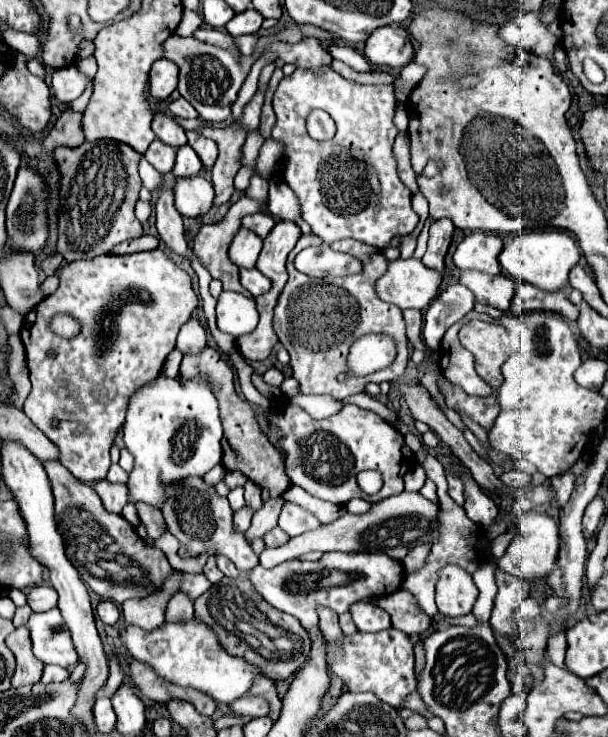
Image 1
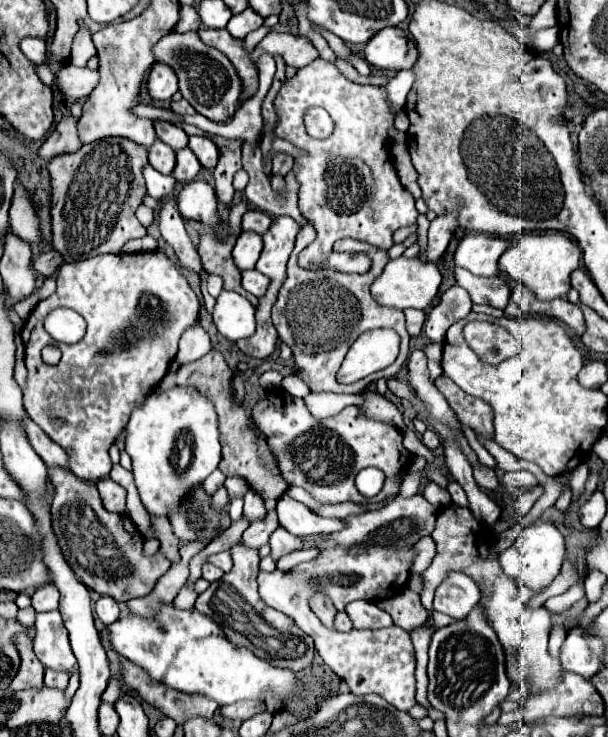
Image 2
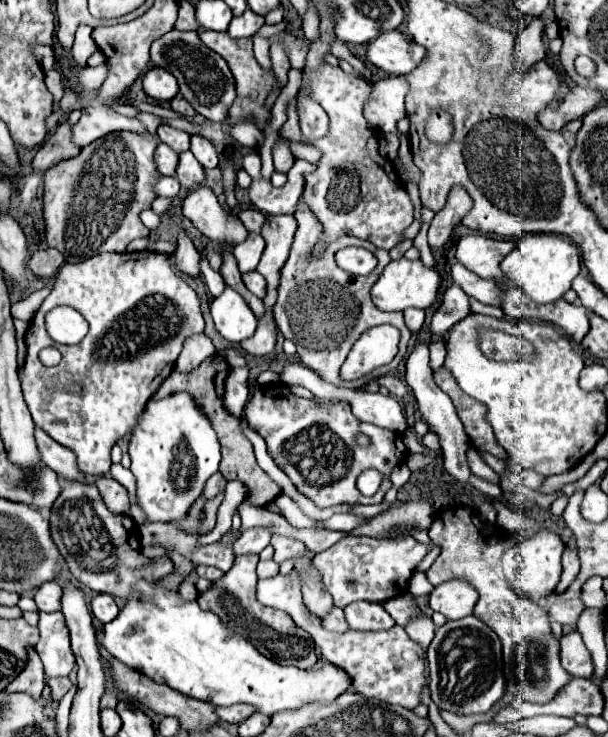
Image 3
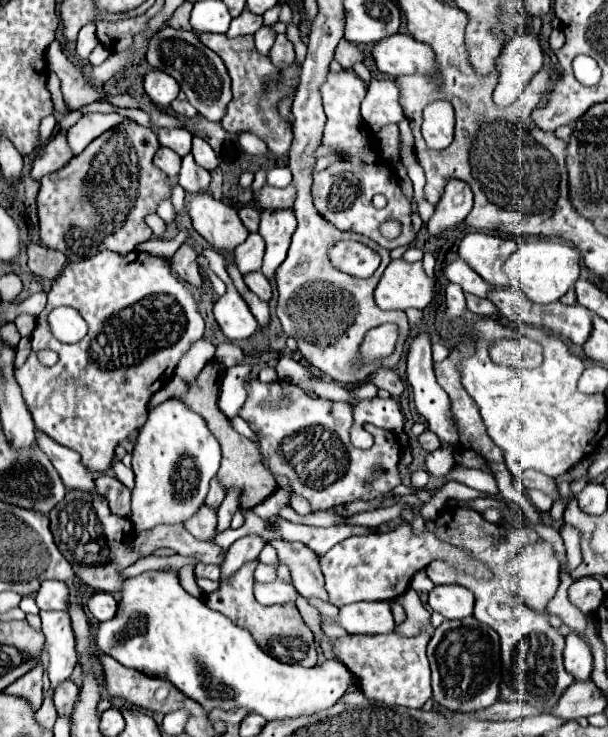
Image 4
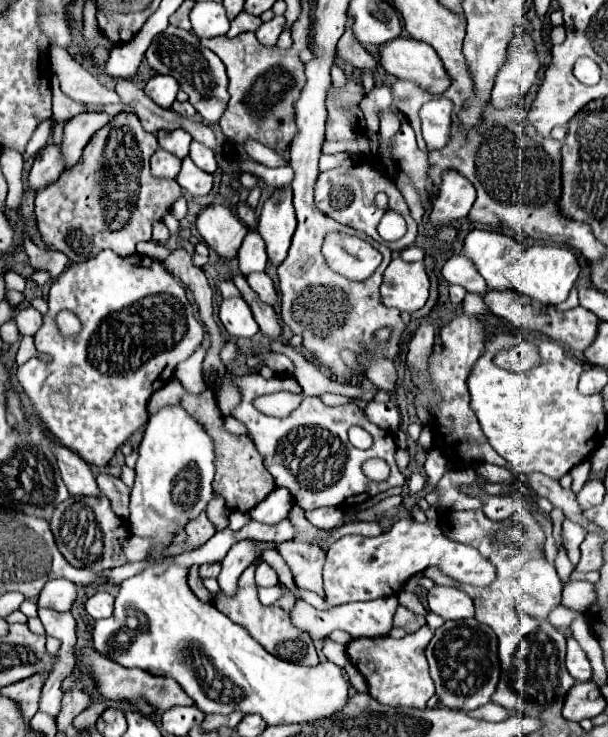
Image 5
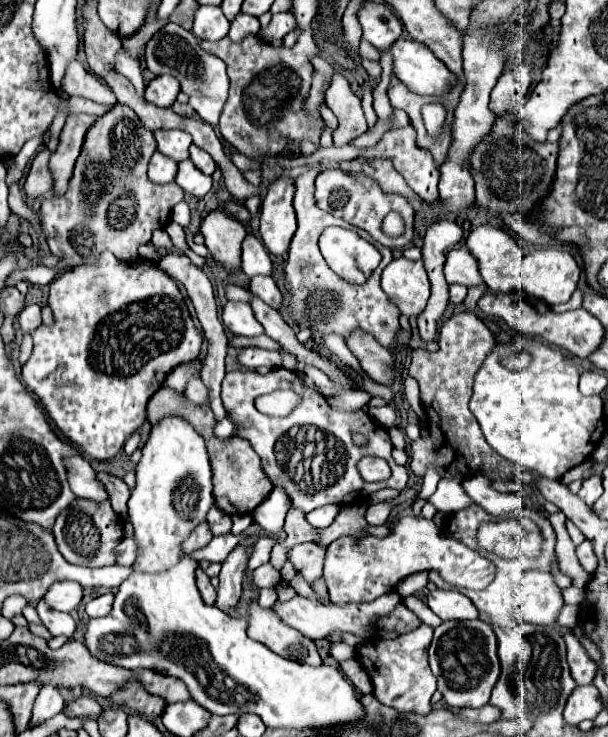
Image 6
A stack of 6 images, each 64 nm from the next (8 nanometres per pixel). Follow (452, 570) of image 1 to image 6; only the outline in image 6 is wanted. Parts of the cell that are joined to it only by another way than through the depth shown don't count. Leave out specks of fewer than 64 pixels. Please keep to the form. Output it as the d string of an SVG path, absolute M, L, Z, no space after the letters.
M434 590L428 594L430 610L442 620L474 620L478 610L470 598L458 590Z

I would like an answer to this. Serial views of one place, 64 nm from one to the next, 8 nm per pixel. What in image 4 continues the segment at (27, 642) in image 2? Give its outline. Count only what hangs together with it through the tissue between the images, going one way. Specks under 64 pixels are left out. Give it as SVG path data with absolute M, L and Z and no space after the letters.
M38 664L34 670L24 674L16 682L12 682L4 692L10 696L20 696L20 698L28 700L30 708L34 708L34 712L36 712L44 700L44 696L42 696L42 664Z

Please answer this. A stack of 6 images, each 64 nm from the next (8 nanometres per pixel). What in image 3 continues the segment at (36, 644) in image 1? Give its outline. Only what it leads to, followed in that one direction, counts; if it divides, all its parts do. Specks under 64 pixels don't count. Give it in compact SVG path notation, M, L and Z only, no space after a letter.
M40 612L40 642L36 644L36 652L44 662L44 670L48 678L68 676L74 666L76 658L72 656L70 648L70 634L64 622L62 612Z

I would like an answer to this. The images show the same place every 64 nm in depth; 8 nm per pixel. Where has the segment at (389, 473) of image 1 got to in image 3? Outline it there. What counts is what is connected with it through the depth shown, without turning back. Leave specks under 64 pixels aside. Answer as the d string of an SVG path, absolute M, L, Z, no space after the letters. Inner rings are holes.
M282 382L274 386L258 386L244 408L244 418L248 420L250 428L254 428L266 440L268 454L274 458L276 466L284 470L292 484L318 508L328 508L342 502L380 504L384 494L392 488L392 468L400 464L406 454L400 434L356 420L350 404L336 402L318 406L314 400L298 398ZM358 432L368 434L372 444L366 448L358 446L354 438ZM370 468L382 468L382 484L374 496L366 498L356 488L356 478Z

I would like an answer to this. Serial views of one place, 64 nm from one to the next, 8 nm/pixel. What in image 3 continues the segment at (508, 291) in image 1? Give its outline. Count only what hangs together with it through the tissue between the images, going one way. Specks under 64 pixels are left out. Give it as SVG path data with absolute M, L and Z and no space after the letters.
M458 262L450 268L450 276L452 280L472 298L484 302L484 304L496 304L500 306L500 288L496 286L494 280L484 280L480 276L476 276L474 272L470 272L468 268L460 266Z

